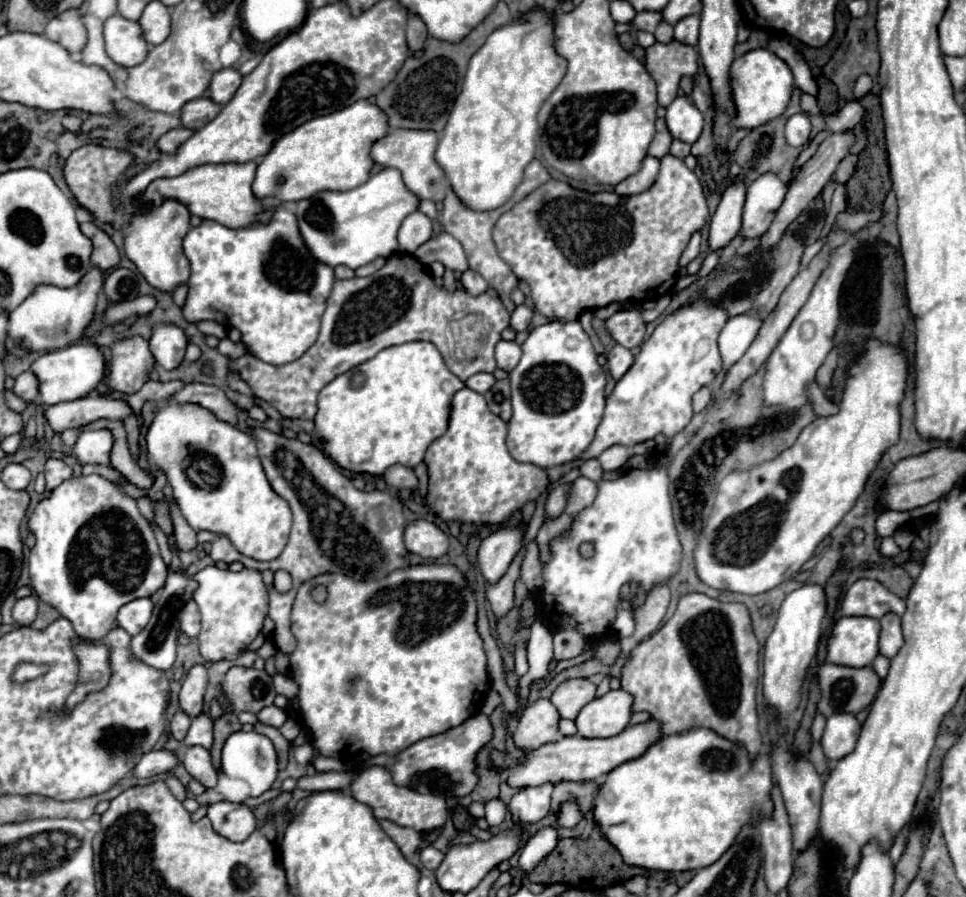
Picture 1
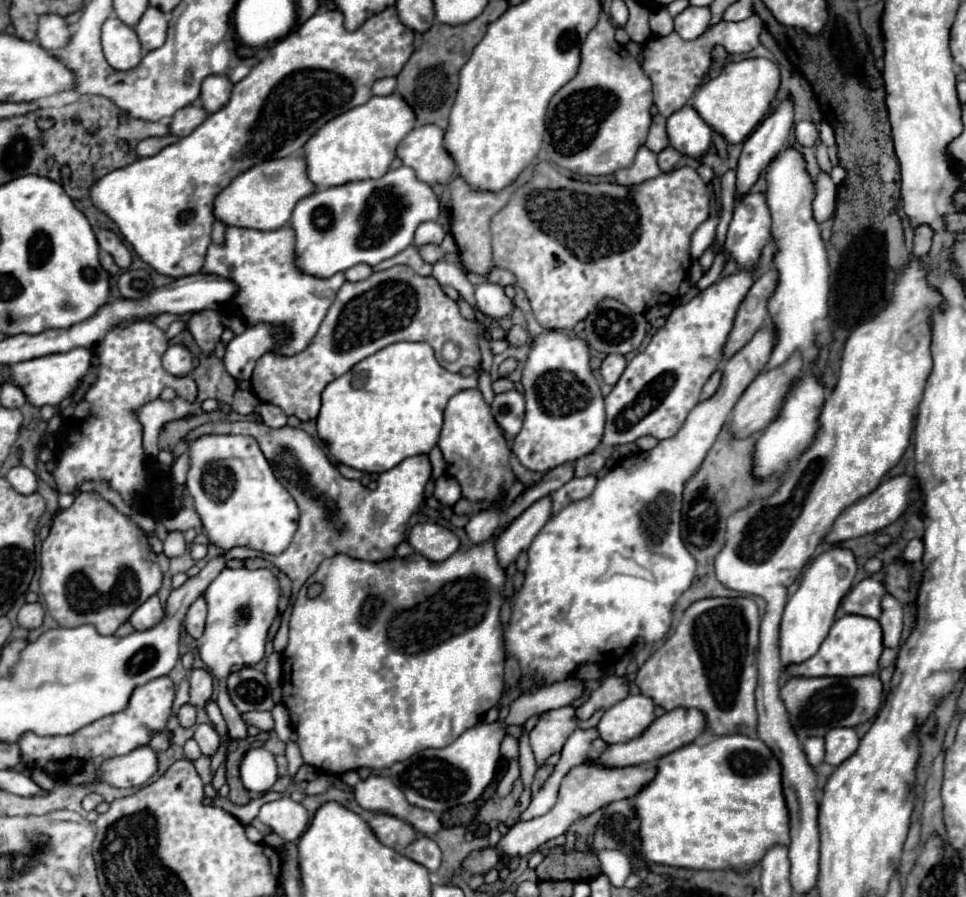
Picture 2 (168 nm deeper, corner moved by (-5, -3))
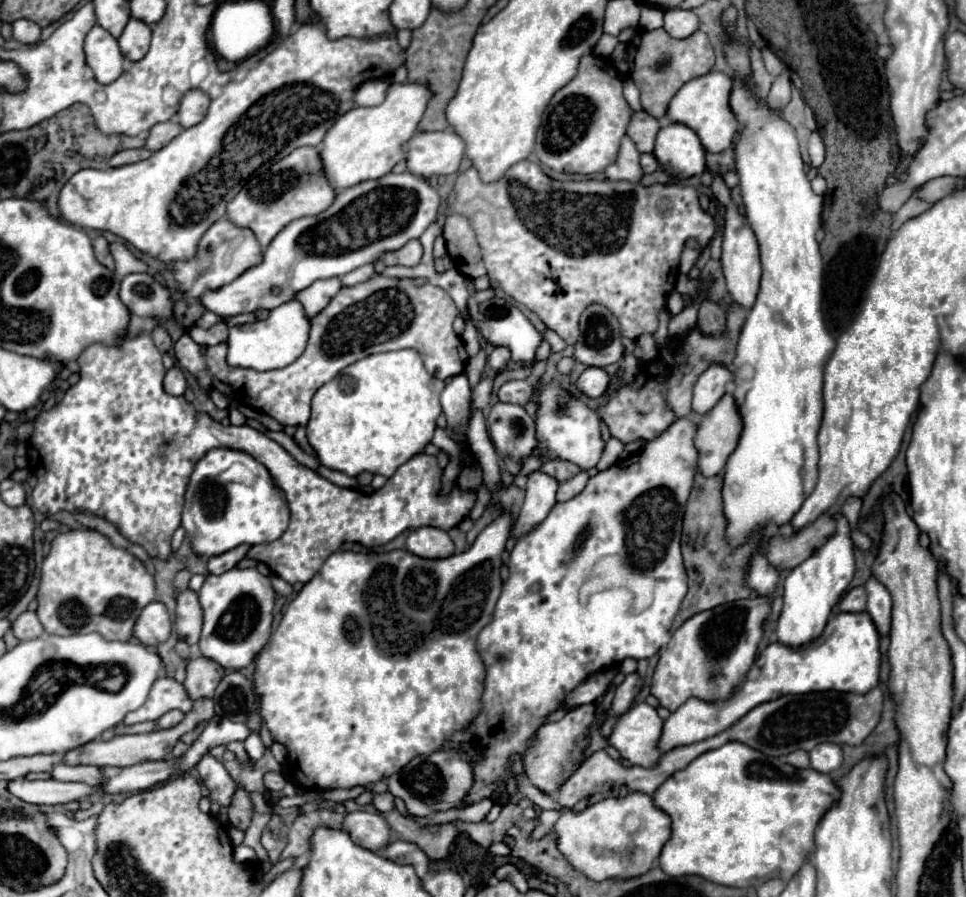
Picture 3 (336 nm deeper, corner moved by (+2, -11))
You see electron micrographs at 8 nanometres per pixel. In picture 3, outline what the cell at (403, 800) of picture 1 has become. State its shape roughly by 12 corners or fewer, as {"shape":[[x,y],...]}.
{"shape":[[389,791],[375,795],[373,805],[385,813],[395,807]]}

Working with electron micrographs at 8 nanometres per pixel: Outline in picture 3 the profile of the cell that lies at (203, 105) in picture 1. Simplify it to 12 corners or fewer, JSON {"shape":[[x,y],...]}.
{"shape":[[171,119],[151,127],[145,149],[159,151],[181,133]]}

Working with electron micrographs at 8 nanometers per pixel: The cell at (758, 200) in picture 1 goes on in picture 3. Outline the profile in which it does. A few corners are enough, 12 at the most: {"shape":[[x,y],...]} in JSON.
{"shape":[[715,171],[711,191],[727,207],[723,273],[749,311],[759,293],[759,245]]}

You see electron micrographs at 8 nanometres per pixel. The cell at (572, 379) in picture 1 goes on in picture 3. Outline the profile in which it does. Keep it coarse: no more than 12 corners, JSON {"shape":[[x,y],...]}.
{"shape":[[539,389],[545,459],[591,469],[605,447],[599,415],[563,391]]}

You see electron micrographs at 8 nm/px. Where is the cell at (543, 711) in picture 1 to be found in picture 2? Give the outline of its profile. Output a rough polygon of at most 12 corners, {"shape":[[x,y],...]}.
{"shape":[[570,705],[540,715],[530,731],[538,765],[562,749],[578,719]]}

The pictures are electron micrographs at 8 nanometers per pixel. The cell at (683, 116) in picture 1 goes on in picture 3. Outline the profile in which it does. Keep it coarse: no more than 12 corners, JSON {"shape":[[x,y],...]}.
{"shape":[[687,125],[659,129],[655,159],[673,177],[701,175],[705,149]]}

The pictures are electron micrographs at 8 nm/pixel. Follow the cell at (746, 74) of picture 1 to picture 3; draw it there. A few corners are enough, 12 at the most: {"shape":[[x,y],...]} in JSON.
{"shape":[[711,71],[671,99],[665,117],[689,125],[705,151],[733,145],[733,79]]}

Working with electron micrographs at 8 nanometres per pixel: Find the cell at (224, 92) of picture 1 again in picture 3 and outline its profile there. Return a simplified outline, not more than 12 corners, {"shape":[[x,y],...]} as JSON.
{"shape":[[191,89],[177,111],[183,129],[201,123],[209,97]]}

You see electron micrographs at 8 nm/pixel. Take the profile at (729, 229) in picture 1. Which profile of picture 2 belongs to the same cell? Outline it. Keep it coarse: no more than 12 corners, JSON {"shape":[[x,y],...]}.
{"shape":[[792,103],[746,139],[736,197],[748,195],[758,175],[786,149]]}

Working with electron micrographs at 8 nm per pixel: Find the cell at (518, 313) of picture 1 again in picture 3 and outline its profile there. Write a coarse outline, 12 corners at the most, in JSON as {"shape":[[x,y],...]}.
{"shape":[[495,347],[487,367],[495,373],[505,371],[511,353],[507,347]]}

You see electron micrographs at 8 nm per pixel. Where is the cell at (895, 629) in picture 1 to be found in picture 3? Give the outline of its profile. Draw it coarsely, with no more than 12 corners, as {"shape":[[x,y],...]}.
{"shape":[[875,577],[865,583],[867,613],[879,633],[891,629],[891,595]]}

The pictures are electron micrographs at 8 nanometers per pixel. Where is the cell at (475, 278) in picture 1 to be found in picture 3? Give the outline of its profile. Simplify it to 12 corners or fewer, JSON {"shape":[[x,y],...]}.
{"shape":[[505,299],[479,307],[477,329],[507,347],[513,363],[533,363],[543,335]]}

